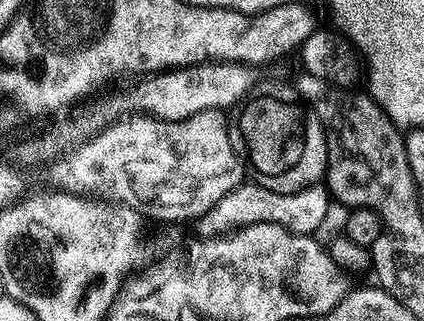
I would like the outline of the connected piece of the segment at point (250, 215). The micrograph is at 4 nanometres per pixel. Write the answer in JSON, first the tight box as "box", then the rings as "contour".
{"box":[196,183,331,239],"contour":[[[242,183],[237,185],[211,211],[196,218],[196,236],[204,239],[207,237],[222,237],[225,233],[231,233],[234,229],[242,229],[255,223],[271,223],[282,225],[293,233],[313,235],[318,232],[323,223],[323,215],[327,215],[327,207],[331,204],[331,194],[324,184],[309,185],[294,193],[280,193],[279,191],[267,191],[267,187],[256,183]]]}

